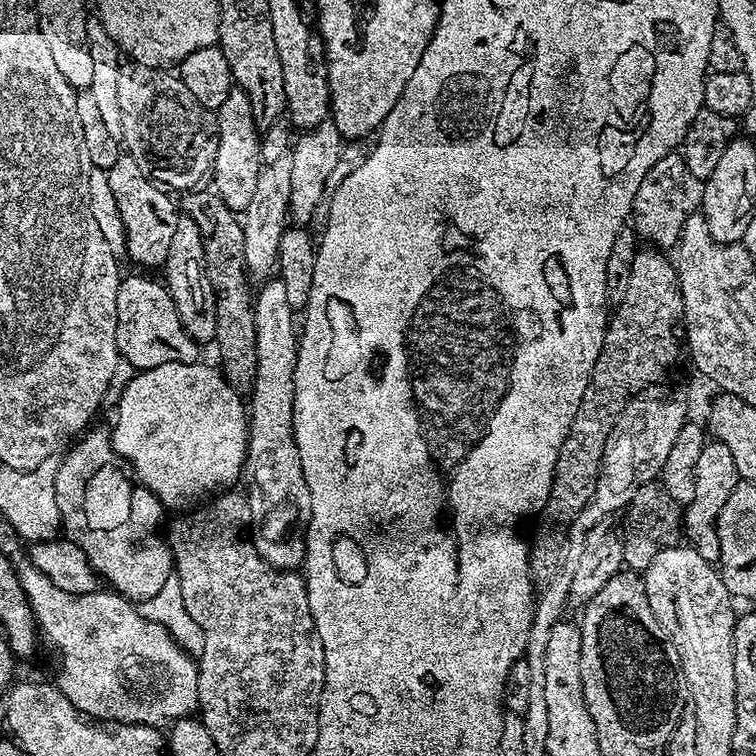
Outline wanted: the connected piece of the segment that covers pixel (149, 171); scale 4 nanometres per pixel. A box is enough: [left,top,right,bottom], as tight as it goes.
[118,62,218,190]

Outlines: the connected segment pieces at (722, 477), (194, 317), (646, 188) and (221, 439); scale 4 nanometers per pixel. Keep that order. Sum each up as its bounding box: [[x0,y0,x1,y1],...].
[[682,439,741,562],[162,215,216,346],[630,151,690,250],[110,362,248,510]]

